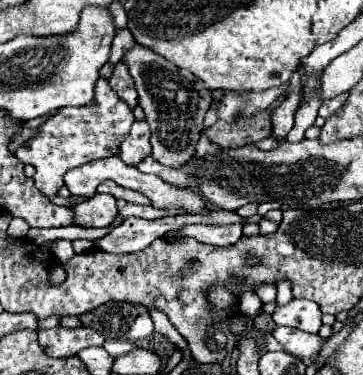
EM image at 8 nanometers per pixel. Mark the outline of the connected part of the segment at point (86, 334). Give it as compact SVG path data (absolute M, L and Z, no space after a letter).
M58 325L54 329L40 329L38 331L38 343L42 345L44 353L48 357L60 357L60 359L78 355L78 351L90 347L90 343L94 343L94 339L100 339L100 343L104 345L104 337L90 327L66 329L66 327Z

